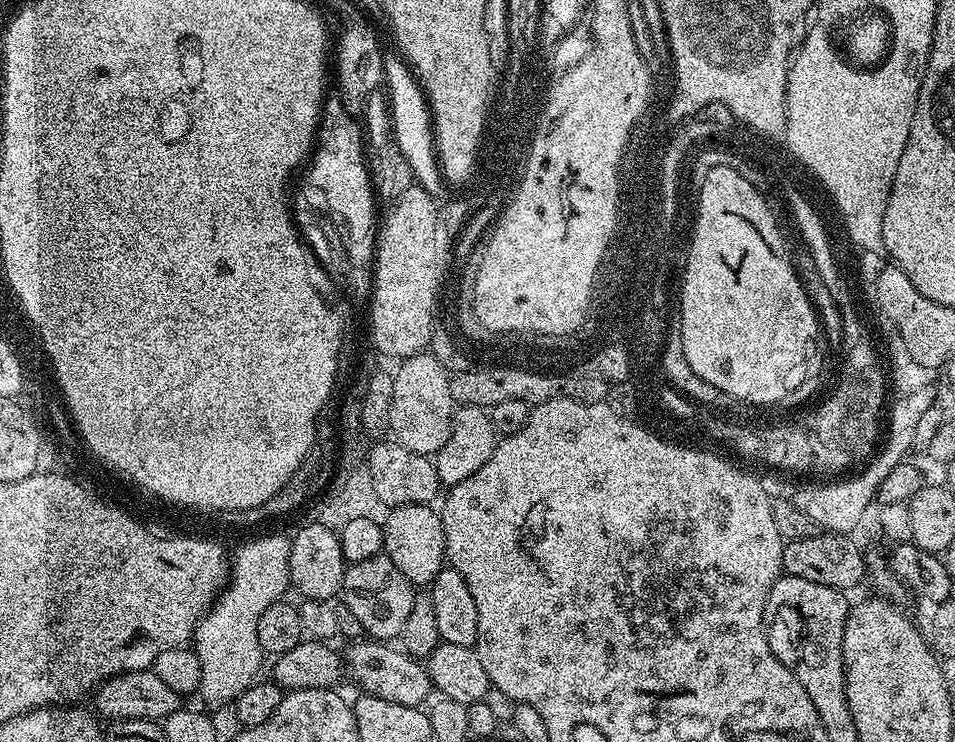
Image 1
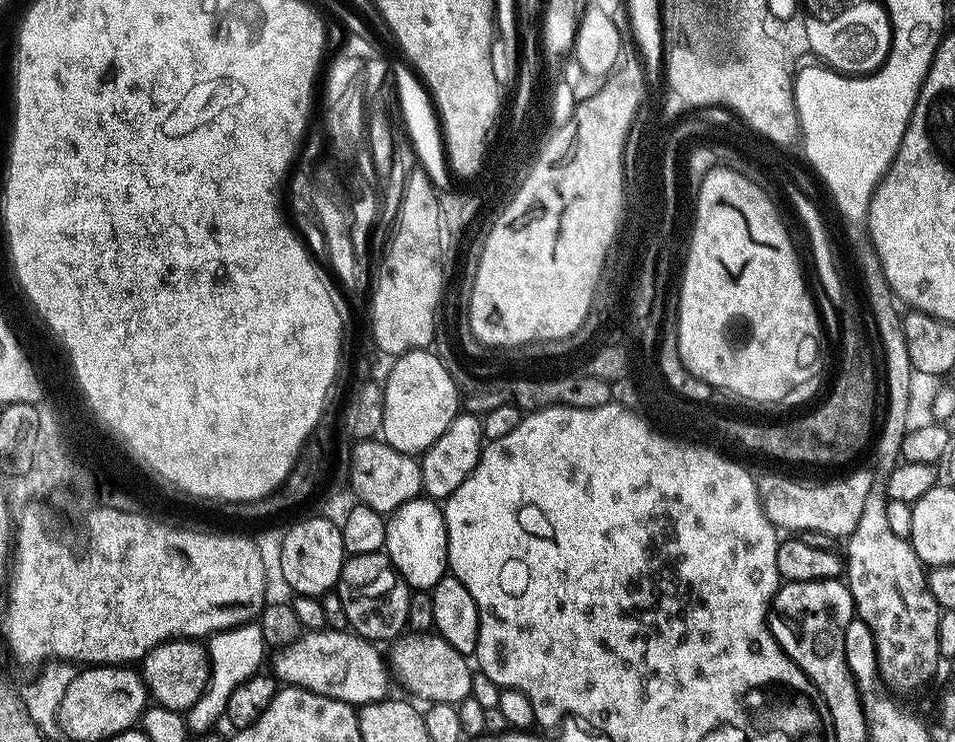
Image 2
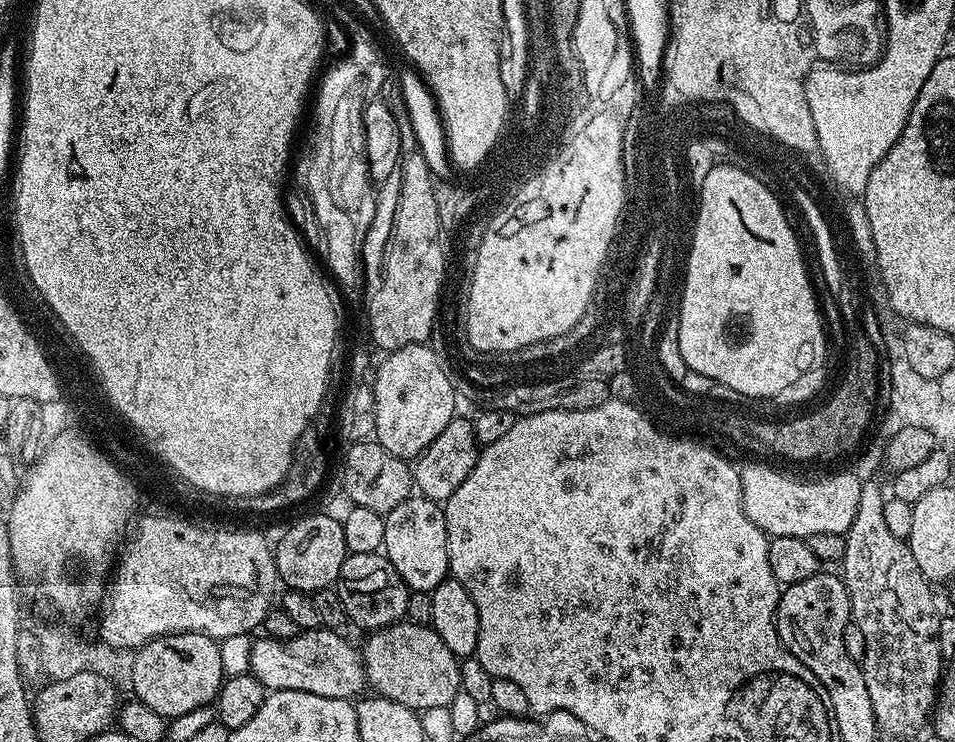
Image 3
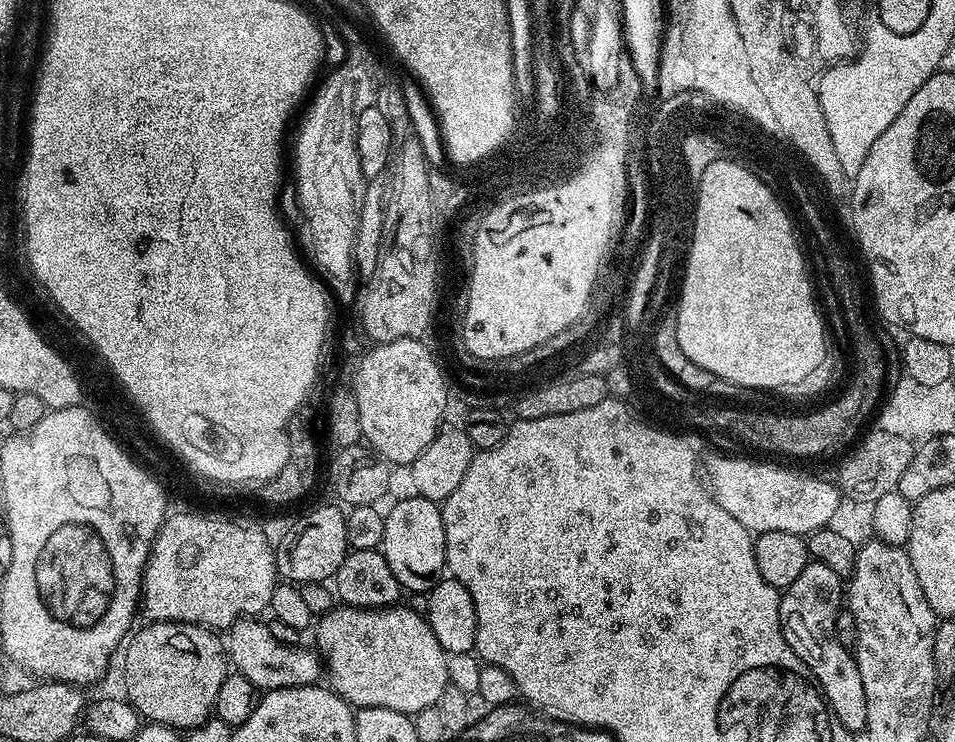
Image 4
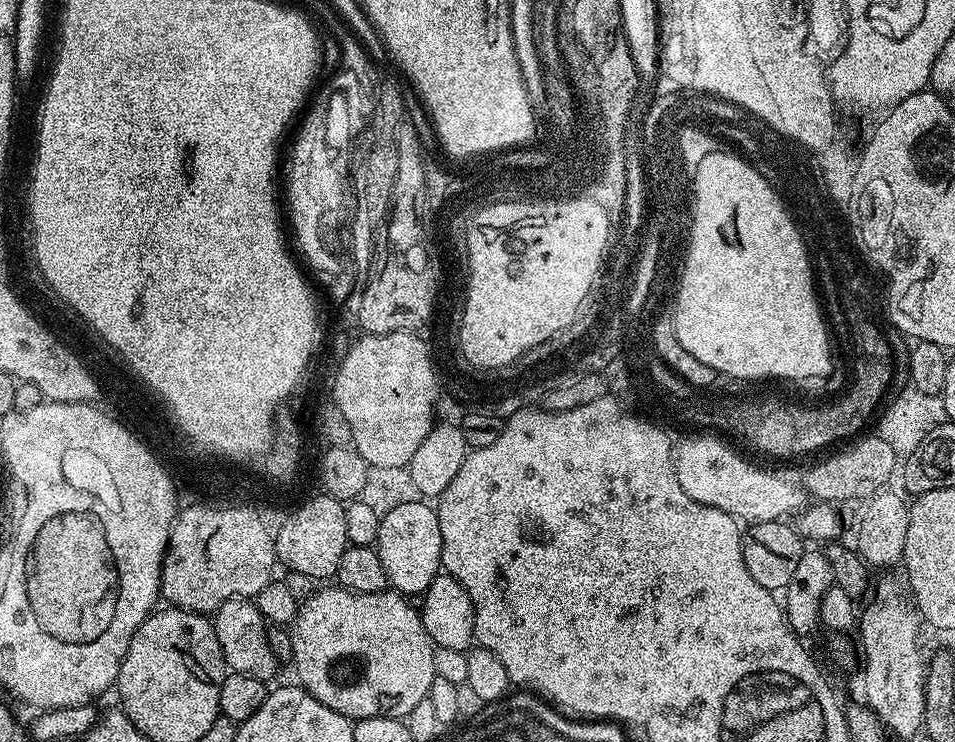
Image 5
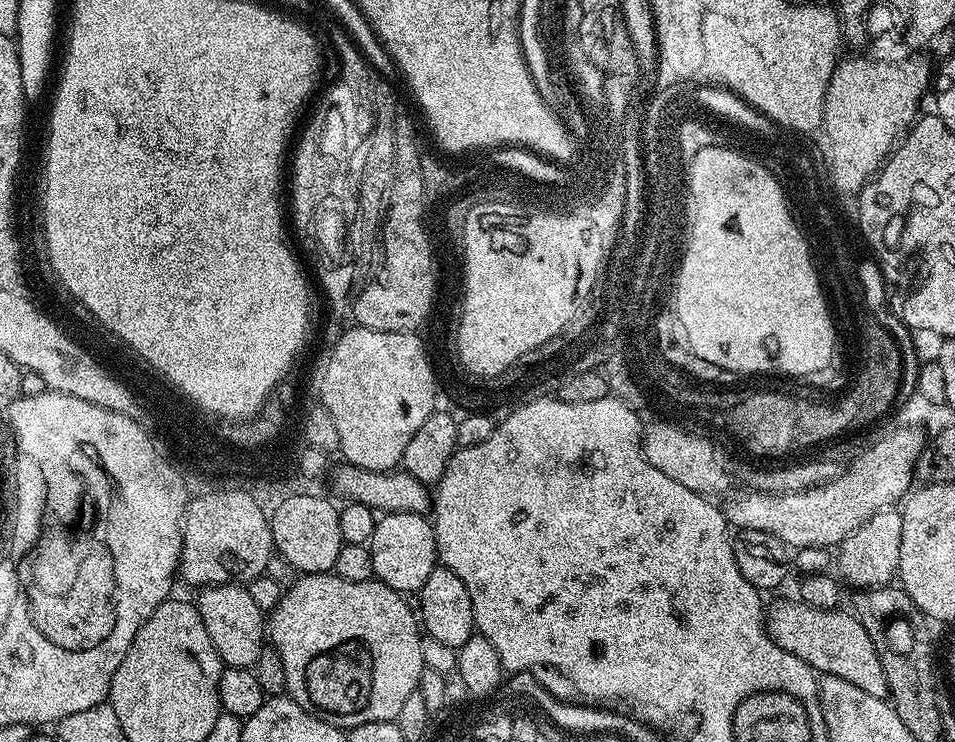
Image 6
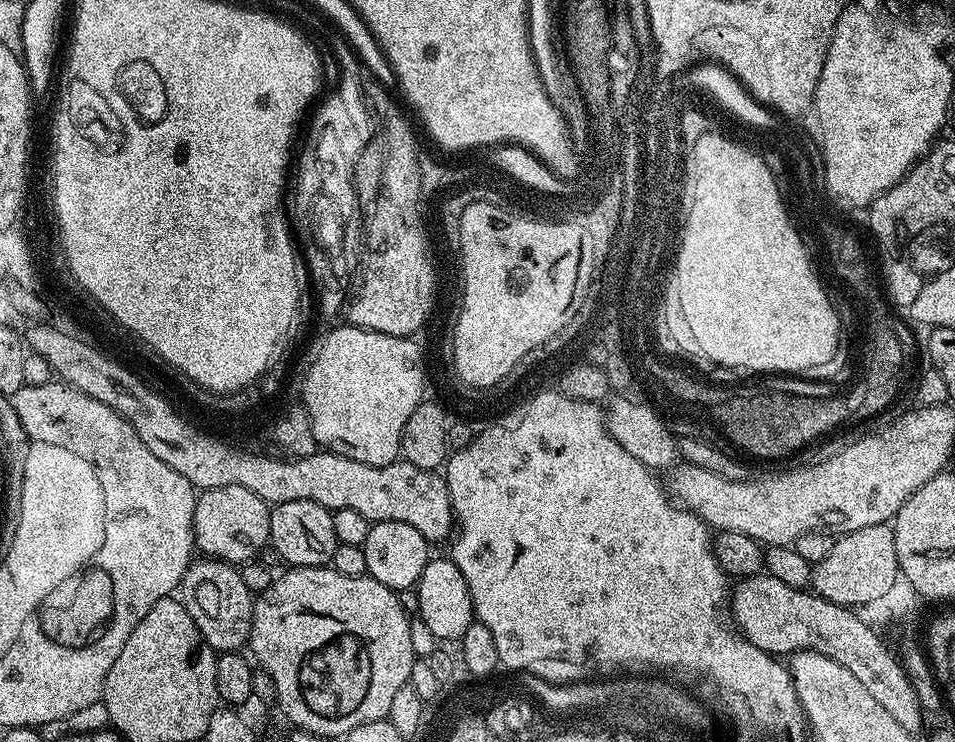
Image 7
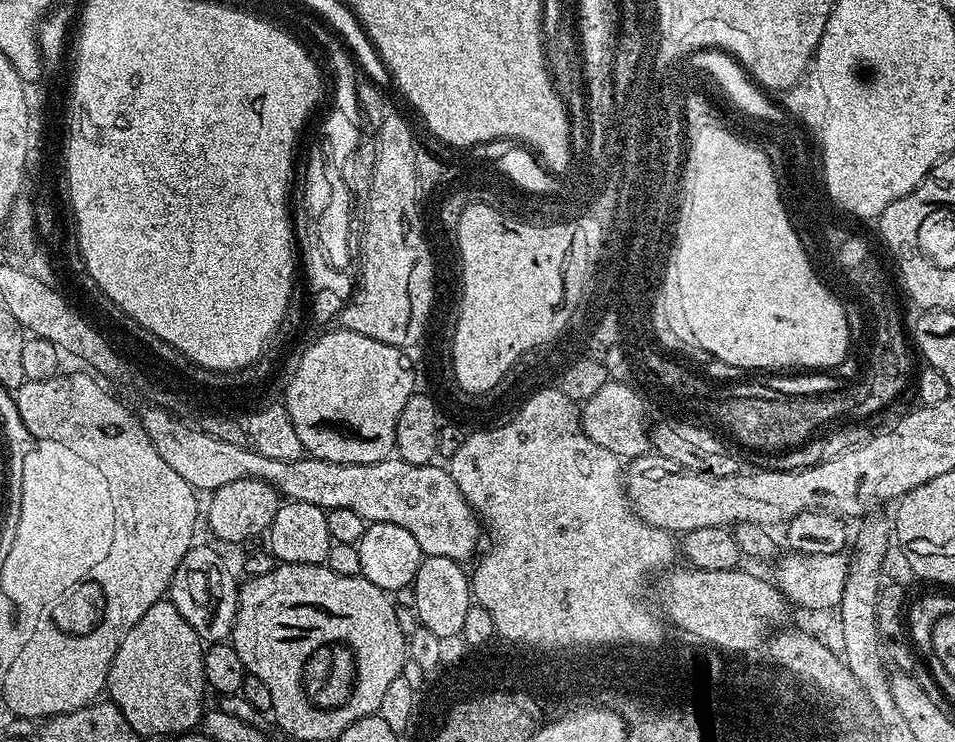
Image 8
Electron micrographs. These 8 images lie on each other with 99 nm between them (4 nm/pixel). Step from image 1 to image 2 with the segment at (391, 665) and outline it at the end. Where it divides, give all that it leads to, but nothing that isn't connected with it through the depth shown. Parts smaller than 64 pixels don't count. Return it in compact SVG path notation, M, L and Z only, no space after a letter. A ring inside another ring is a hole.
M308 630L275 653L274 675L285 685L308 688L314 694L353 706L373 704L389 695L388 676L390 680L389 661L376 648L379 647L373 641L364 640L351 630Z

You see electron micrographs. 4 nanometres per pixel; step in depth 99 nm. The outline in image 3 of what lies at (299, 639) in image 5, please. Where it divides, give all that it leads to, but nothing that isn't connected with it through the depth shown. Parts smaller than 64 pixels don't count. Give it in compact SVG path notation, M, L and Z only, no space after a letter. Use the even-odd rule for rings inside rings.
M401 622L392 624L389 628L377 628L371 633L372 636L365 644L362 644L362 655L364 657L364 674L366 677L366 684L369 689L377 696L385 696L394 702L402 702L402 706L407 708L414 708L423 710L430 706L449 706L454 702L455 695L461 690L460 687L460 660L453 652L448 649L446 642L442 642L442 638L438 638L438 634L428 624L415 624L411 622Z

